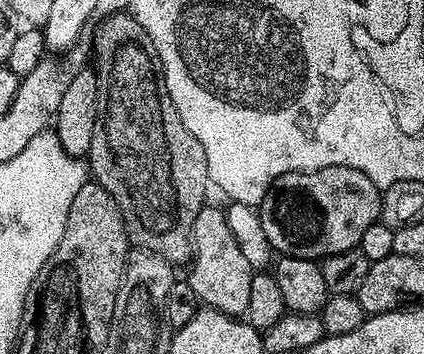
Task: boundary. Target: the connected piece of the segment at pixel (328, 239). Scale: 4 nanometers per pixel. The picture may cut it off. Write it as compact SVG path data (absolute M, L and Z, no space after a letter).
M325 164L313 172L281 172L280 177L268 185L258 204L262 230L266 230L273 253L319 262L326 256L359 248L362 234L379 221L381 195L377 181L358 170L350 170L345 164Z

